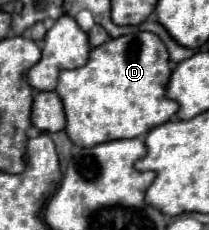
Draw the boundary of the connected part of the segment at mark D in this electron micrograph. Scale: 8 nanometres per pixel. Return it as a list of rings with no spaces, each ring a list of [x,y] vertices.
[[[152,32],[126,34],[92,48],[90,60],[82,68],[64,70],[60,72],[60,78],[58,78],[56,94],[62,98],[62,104],[64,104],[68,138],[80,148],[90,148],[110,140],[140,138],[154,126],[168,122],[178,110],[178,104],[166,98],[166,84],[170,80],[170,72],[172,70],[170,70],[166,46]]]

